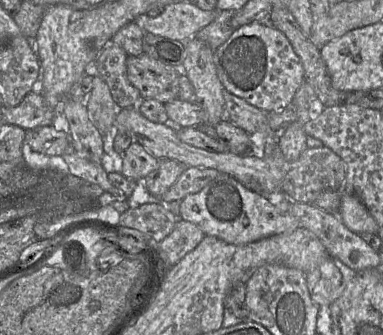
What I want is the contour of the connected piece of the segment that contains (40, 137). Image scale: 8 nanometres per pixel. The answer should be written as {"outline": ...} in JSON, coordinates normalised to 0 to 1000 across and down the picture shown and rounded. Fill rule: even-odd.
{"outline":[[[136,373],[68,391],[65,424],[86,451],[117,463],[162,466],[185,436],[178,397],[151,391]]]}

